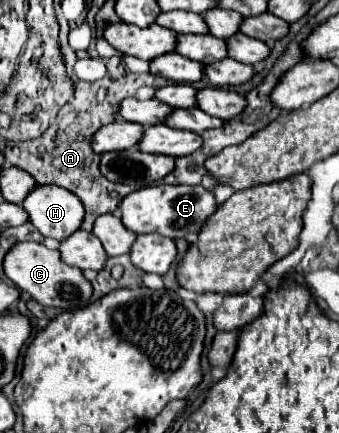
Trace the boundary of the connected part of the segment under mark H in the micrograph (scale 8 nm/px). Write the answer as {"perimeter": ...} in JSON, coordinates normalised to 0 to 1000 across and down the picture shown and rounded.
{"perimeter":[[[106,427],[65,464],[65,478],[88,515],[130,547],[159,547],[171,557],[212,543],[248,501],[236,460],[171,427]]]}

